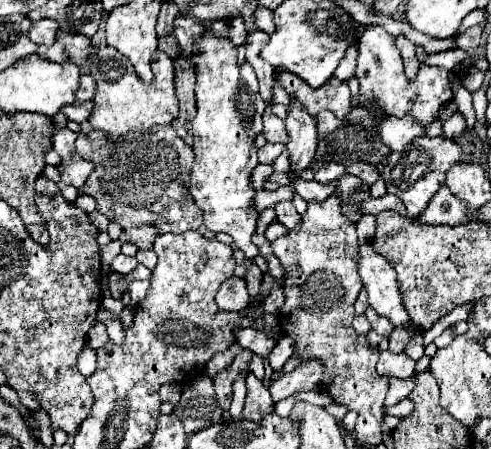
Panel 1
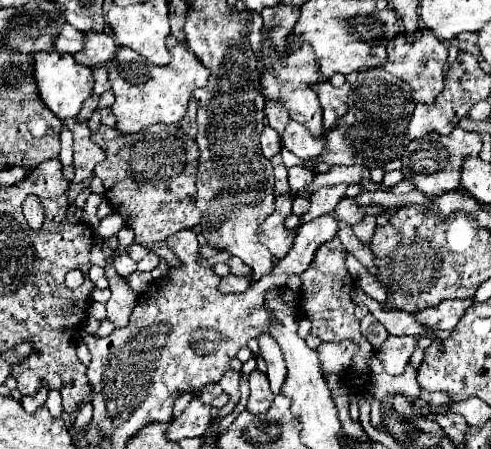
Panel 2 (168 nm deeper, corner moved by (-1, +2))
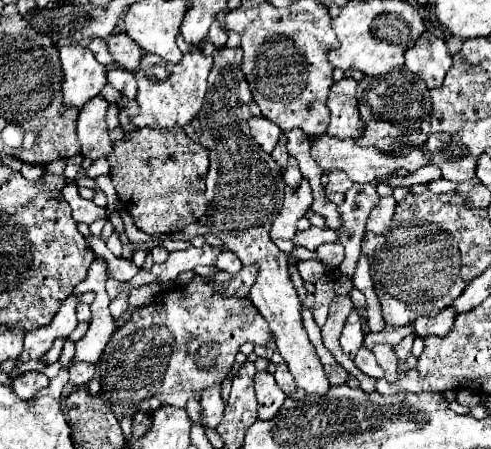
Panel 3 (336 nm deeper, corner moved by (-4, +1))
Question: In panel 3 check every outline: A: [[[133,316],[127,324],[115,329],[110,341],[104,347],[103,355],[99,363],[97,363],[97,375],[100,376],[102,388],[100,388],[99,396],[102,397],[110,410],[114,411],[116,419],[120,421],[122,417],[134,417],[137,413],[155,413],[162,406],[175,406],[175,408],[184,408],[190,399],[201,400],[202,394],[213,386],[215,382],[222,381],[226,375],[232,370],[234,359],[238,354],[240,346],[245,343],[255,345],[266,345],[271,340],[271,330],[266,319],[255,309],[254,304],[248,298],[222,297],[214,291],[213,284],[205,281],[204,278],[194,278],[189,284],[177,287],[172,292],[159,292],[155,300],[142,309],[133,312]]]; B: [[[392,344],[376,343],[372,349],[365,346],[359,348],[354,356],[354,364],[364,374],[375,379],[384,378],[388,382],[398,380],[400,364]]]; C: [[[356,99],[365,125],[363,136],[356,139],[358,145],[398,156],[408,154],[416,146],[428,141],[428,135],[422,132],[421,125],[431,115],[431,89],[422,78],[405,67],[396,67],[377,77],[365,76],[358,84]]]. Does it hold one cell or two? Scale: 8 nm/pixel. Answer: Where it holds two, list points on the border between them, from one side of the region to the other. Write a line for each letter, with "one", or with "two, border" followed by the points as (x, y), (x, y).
A: one
B: two, border (371, 349), (377, 364), (384, 373), (384, 377)
C: one

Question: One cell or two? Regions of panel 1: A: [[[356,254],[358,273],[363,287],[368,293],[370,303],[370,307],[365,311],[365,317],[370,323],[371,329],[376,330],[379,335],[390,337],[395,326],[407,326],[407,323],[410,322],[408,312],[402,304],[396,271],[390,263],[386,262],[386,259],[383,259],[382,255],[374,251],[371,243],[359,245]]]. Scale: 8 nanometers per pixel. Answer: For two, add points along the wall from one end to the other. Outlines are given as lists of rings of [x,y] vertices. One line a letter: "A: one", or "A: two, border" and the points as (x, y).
A: two, border (370, 307), (384, 315), (394, 326)

